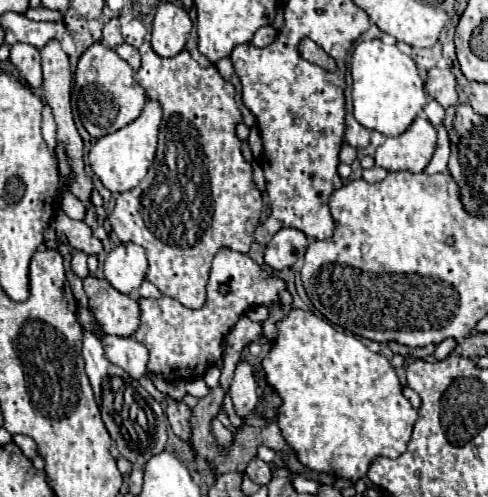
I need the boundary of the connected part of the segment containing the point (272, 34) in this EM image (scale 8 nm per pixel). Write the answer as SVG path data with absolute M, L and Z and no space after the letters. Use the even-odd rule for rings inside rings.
M272 25L260 27L260 29L256 31L254 39L252 39L252 45L256 45L256 47L266 47L266 45L270 45L270 43L276 39L276 33L278 33L278 31L276 31Z

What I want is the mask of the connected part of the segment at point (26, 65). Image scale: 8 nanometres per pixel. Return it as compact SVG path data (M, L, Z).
M16 43L10 49L10 61L18 69L20 77L32 87L38 89L42 85L42 69L40 69L40 51L32 45Z

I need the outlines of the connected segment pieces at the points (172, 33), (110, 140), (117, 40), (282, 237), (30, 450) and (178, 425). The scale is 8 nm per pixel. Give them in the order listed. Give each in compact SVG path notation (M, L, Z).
M162 3L152 23L152 47L160 57L178 55L192 31L192 21L184 7L174 3Z
M148 99L142 115L136 121L118 129L116 133L106 135L96 141L96 145L90 149L90 165L106 189L110 189L112 193L122 193L122 191L134 189L146 177L148 167L152 165L154 155L156 155L160 121L162 121L160 103Z
M110 19L110 21L104 25L104 29L102 29L102 39L106 41L106 45L108 45L110 49L116 49L118 45L124 43L124 39L122 39L122 35L120 35L120 21L118 21L118 19Z
M280 229L280 233L276 233L276 237L272 237L272 241L266 247L266 265L270 265L276 271L292 267L294 261L306 253L306 245L308 237L298 229Z
M12 435L12 441L22 449L22 453L24 453L28 459L34 459L34 457L36 457L38 449L36 449L36 443L34 443L32 437L28 437L28 435Z
M170 401L166 407L166 415L168 415L168 421L172 425L172 431L176 435L180 435L184 441L188 441L190 439L190 425L188 425L190 409L184 403Z

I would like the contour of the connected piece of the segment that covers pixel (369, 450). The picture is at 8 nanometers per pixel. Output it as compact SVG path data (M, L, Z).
M292 309L290 315L278 323L278 339L262 361L262 367L268 383L282 397L278 427L298 453L298 461L308 469L356 481L368 473L368 465L376 457L400 457L400 453L404 453L418 413L402 395L400 381L390 361L380 353L372 353L354 335L332 327L310 311Z

